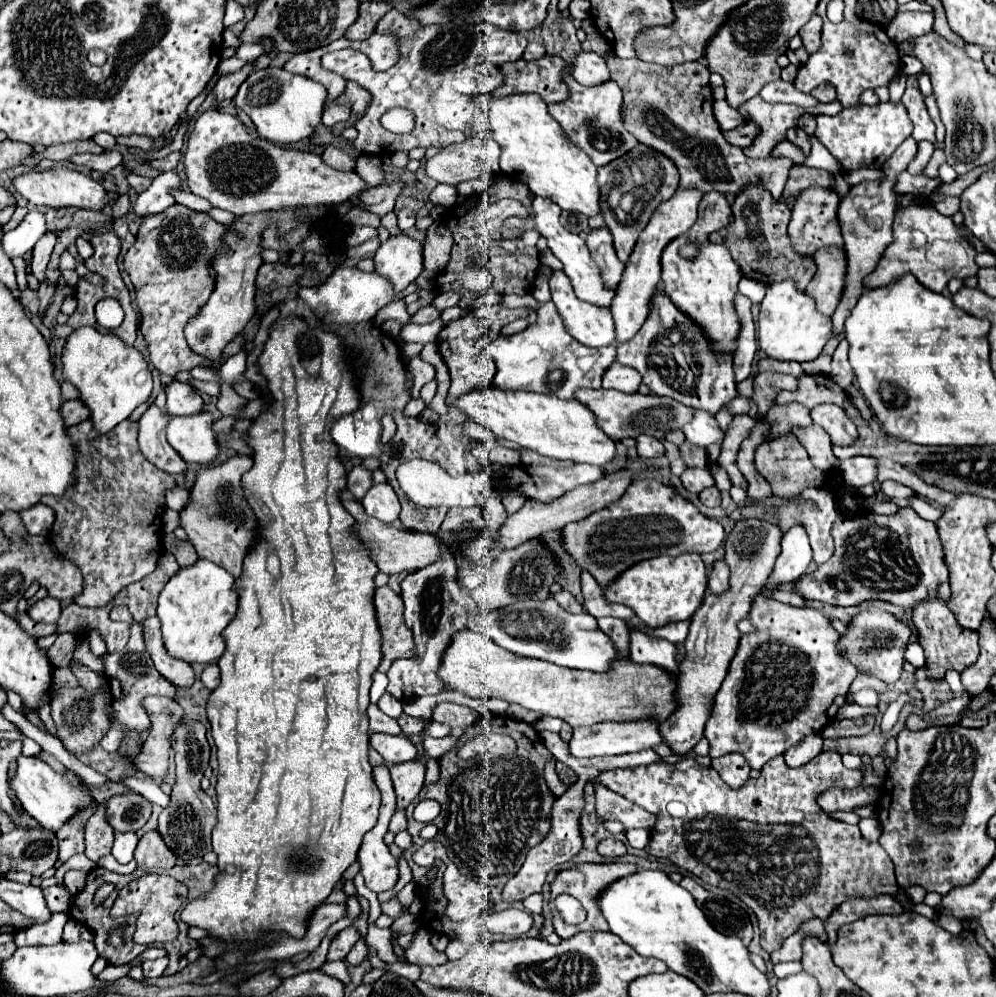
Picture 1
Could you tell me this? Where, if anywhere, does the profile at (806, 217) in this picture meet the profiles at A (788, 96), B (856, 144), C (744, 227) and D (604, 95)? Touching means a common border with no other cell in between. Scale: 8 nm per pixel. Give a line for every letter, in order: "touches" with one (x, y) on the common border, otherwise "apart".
A: apart
B: apart
C: touches (790, 239)
D: apart

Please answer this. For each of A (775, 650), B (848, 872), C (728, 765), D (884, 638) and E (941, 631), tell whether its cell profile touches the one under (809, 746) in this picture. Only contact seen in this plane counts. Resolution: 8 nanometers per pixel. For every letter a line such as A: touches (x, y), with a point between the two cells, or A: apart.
A: touches (798, 742)
B: touches (799, 766)
C: apart
D: apart
E: apart

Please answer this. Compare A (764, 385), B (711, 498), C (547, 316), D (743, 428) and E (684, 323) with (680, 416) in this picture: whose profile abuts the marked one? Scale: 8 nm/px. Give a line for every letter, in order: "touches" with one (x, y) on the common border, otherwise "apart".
A: apart
B: apart
C: touches (585, 387)
D: apart
E: touches (674, 400)

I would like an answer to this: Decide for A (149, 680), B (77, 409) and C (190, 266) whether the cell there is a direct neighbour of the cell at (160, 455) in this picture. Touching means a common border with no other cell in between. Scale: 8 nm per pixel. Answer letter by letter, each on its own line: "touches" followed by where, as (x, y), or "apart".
A: apart
B: apart
C: apart

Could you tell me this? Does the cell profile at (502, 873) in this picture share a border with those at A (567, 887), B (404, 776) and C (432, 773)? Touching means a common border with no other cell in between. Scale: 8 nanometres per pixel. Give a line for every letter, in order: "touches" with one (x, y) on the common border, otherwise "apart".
A: apart
B: touches (416, 797)
C: touches (439, 775)

